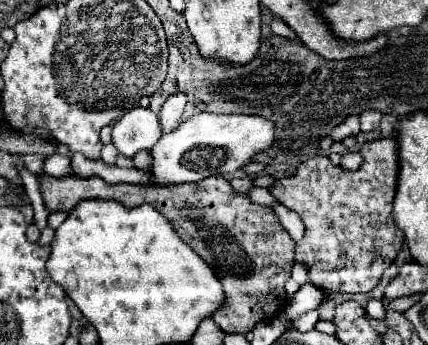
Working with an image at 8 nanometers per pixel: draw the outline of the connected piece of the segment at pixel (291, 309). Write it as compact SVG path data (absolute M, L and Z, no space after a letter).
M307 281L307 283L301 285L301 289L295 295L289 297L285 309L277 317L295 319L295 317L299 317L299 315L303 315L303 313L307 313L311 309L317 309L319 303L321 303L321 297L323 297L323 291L315 289L315 285Z

